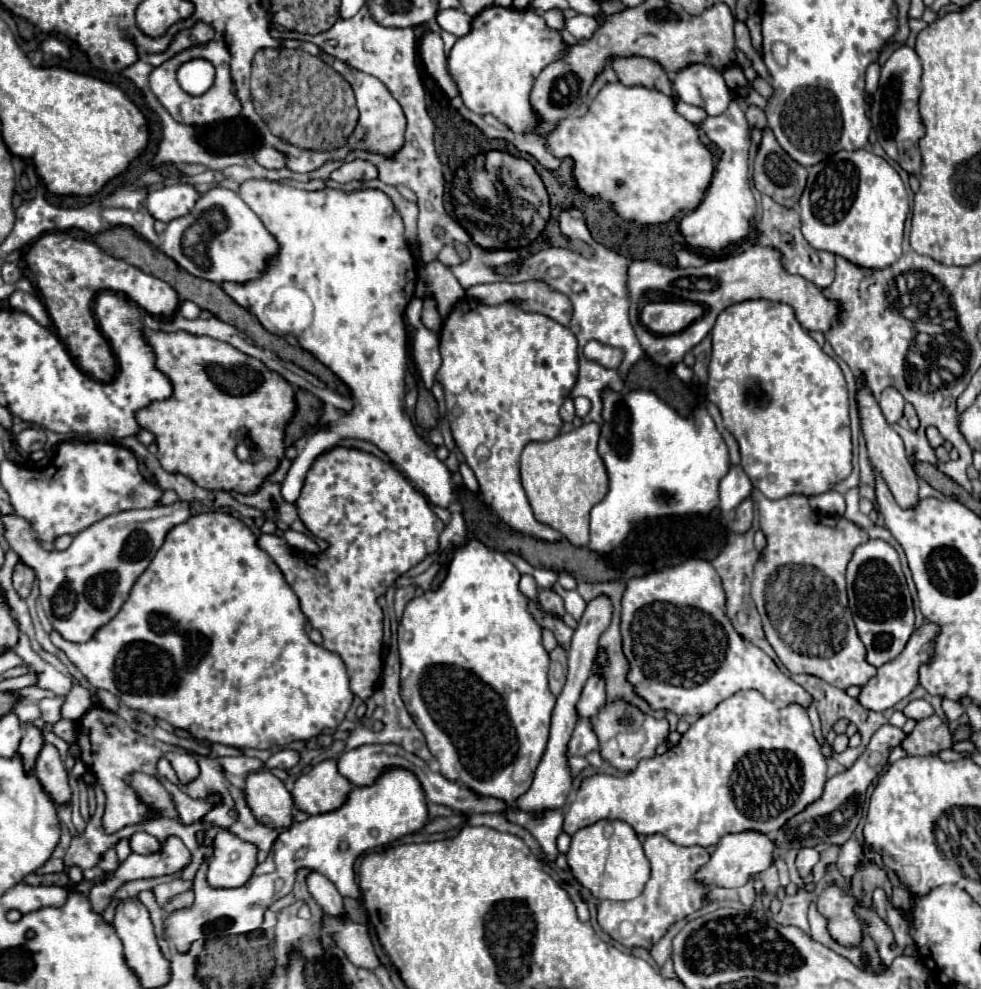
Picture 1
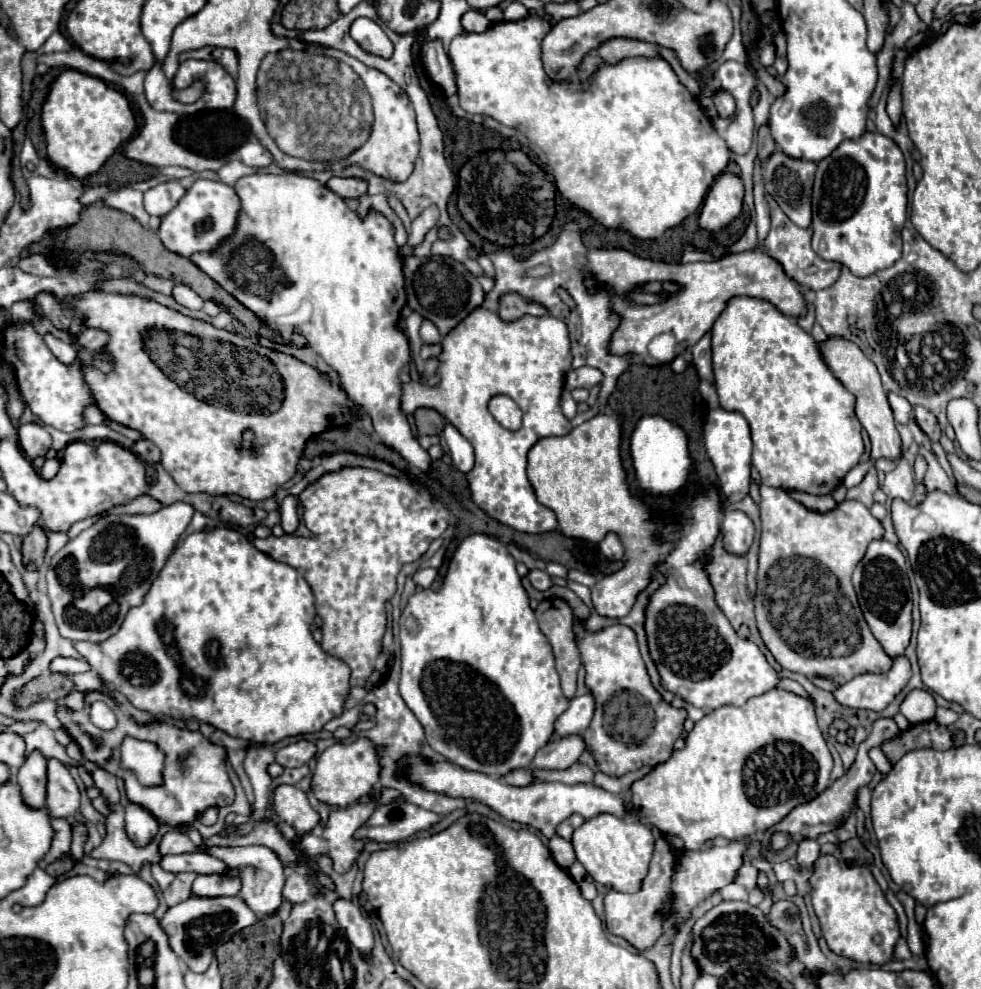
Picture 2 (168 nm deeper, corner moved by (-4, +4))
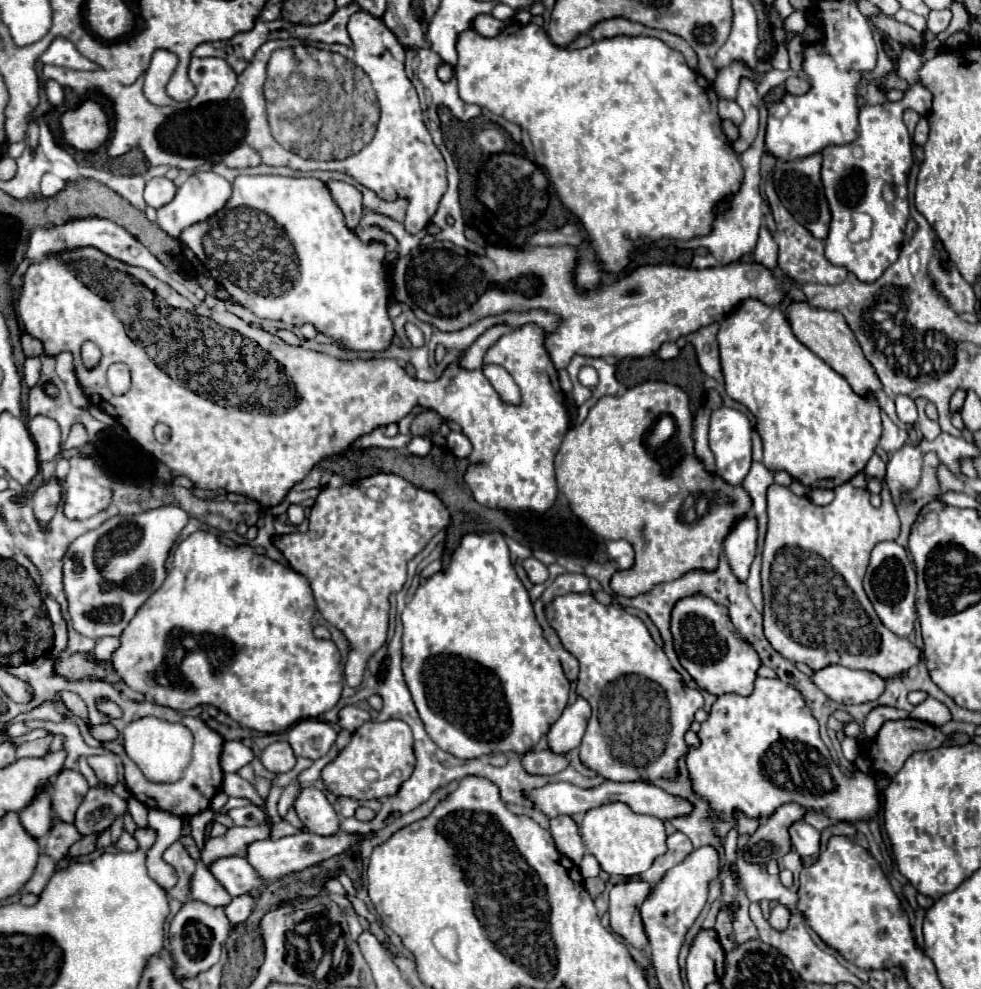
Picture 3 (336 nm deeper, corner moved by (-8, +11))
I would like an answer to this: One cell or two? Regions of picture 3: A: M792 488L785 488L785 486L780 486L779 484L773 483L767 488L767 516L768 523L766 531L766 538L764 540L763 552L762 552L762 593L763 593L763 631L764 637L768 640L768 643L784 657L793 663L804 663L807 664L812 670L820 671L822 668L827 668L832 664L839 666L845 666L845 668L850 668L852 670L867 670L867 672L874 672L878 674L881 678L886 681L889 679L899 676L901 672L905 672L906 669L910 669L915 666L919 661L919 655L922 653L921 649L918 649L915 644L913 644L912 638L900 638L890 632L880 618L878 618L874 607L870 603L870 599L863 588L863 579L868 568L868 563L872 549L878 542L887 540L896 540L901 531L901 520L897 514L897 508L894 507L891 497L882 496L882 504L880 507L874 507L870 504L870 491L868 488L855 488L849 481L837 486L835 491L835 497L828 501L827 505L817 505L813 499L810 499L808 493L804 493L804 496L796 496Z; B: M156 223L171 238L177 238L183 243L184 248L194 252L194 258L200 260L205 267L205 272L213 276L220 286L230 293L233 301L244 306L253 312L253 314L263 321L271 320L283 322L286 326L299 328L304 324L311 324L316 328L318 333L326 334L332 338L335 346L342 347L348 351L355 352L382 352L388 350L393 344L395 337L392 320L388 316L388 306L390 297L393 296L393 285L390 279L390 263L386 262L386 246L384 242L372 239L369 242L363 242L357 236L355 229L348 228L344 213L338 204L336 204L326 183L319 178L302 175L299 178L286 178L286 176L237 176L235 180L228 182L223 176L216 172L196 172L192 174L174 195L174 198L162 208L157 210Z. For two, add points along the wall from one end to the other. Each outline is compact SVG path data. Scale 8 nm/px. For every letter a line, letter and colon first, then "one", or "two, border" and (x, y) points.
A: one
B: two, border (232, 183), (231, 196), (223, 207), (206, 220), (186, 227), (181, 232), (179, 238)

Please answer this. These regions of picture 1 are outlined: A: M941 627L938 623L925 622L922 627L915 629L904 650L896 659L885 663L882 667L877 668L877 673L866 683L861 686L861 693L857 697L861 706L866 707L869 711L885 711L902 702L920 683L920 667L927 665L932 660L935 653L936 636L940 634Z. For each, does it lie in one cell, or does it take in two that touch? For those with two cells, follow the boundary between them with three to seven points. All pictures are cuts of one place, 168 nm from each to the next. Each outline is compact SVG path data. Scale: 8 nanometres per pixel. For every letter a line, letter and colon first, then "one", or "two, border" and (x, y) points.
A: one

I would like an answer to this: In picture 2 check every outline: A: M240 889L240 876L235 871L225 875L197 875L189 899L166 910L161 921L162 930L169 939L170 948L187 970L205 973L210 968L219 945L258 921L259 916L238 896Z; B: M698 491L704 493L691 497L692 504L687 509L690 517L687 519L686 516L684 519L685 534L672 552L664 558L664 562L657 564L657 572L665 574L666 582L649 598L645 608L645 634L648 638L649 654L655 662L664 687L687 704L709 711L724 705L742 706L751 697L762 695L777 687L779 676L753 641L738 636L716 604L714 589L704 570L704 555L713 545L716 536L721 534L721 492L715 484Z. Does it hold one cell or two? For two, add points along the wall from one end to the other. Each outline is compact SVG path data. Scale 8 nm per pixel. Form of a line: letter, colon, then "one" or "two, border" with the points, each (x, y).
A: two, border (191, 896), (214, 897), (237, 896)
B: one

